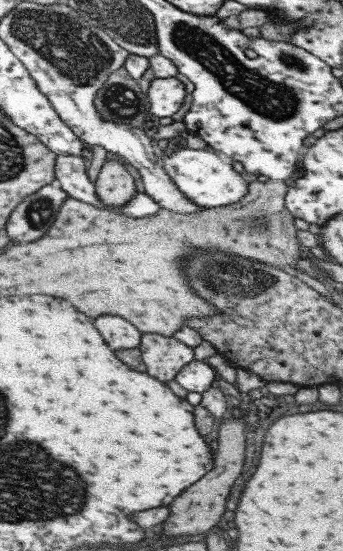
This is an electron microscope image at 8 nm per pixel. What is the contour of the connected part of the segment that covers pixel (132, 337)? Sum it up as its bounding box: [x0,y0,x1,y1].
[94,316,140,350]

